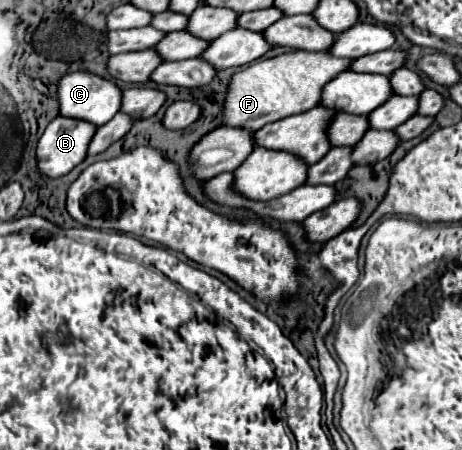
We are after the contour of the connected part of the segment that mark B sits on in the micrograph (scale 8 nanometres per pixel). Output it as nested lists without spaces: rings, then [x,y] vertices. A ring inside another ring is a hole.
[[[54,118],[36,144],[38,172],[48,178],[68,174],[86,158],[88,144],[94,136],[94,124],[72,118]]]

